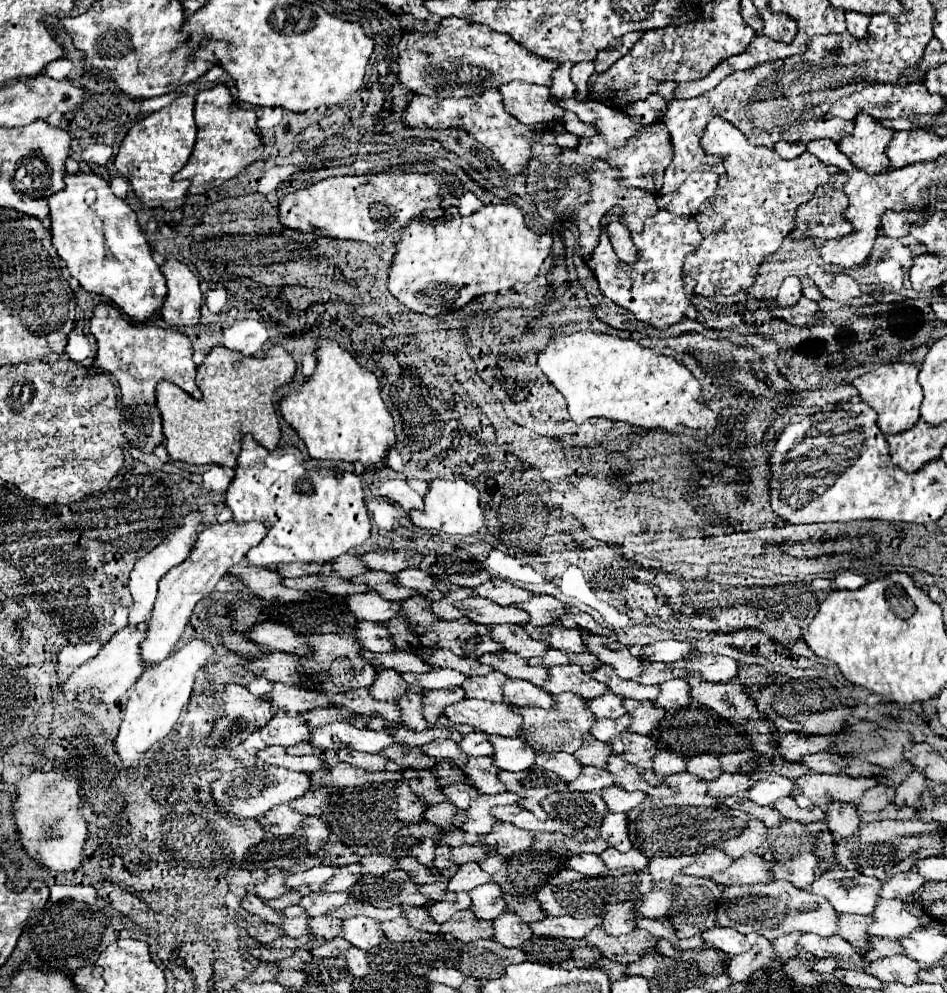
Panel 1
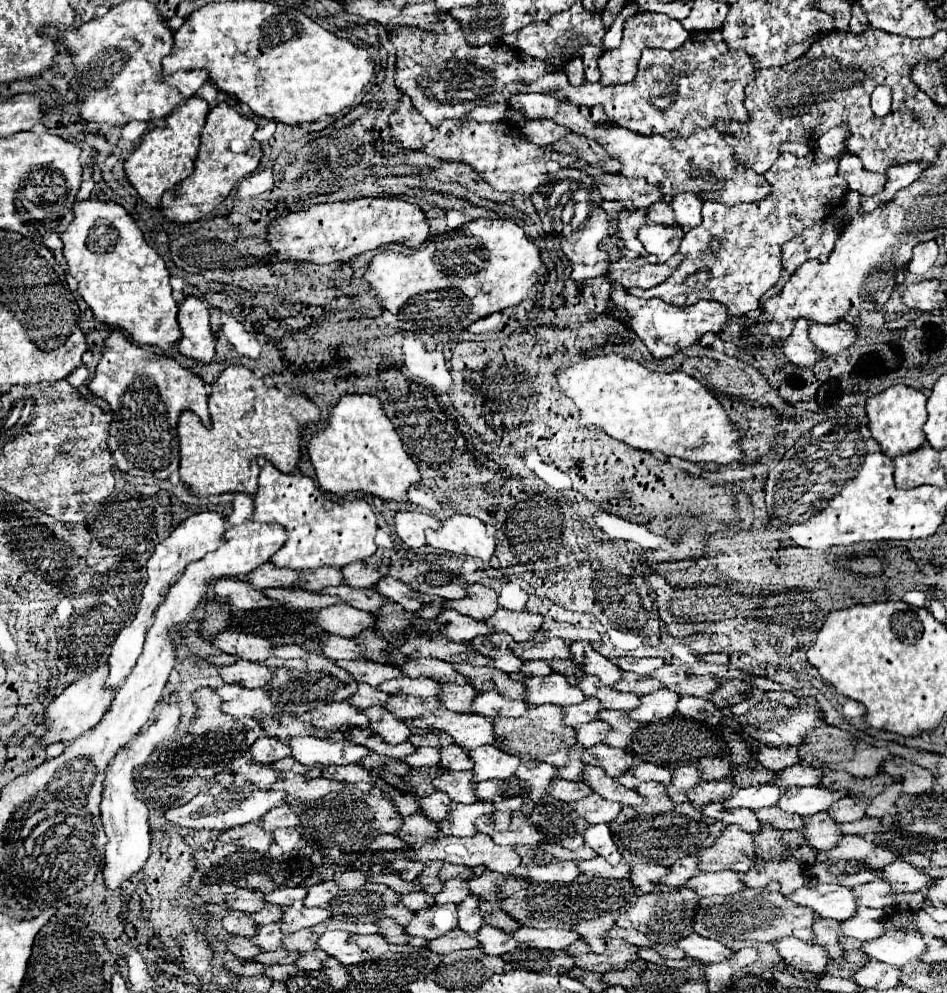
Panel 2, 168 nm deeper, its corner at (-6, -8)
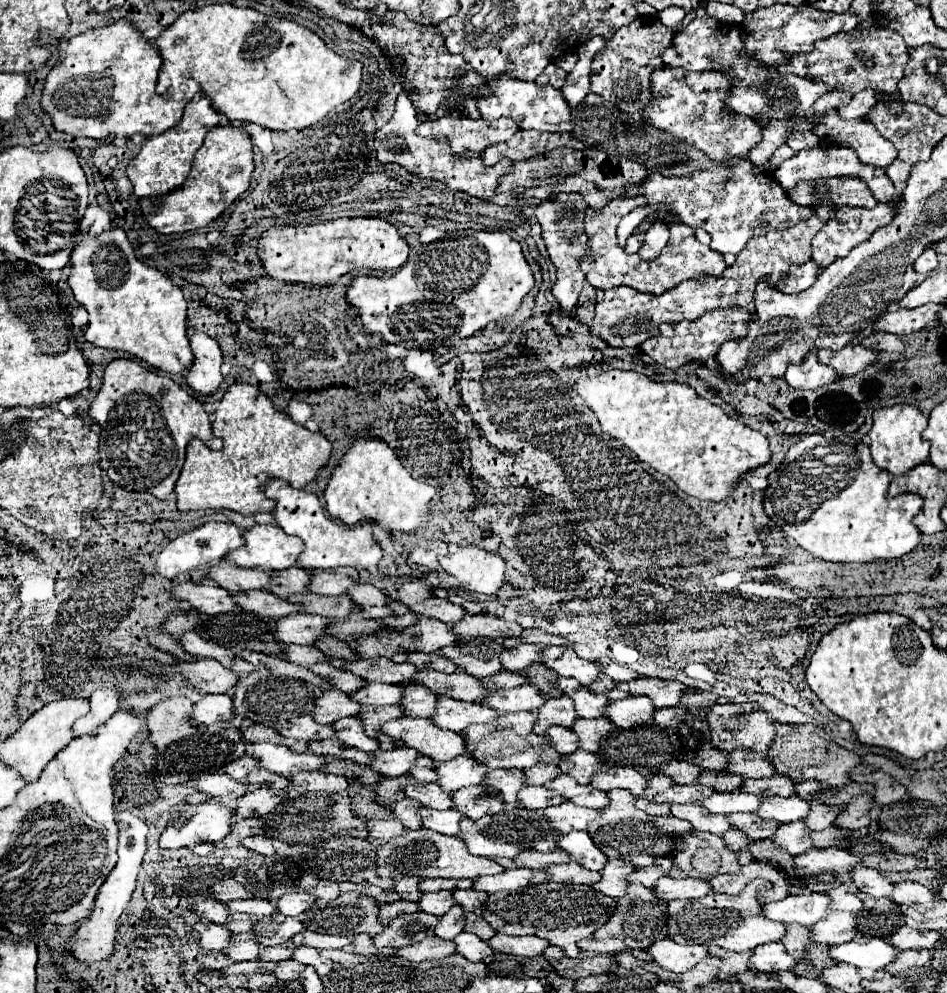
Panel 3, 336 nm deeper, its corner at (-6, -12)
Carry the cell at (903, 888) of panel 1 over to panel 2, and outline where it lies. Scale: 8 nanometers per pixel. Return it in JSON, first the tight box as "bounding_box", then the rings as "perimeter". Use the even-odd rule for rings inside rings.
{"bounding_box":[852,882,894,908],"perimeter":[[[870,882],[862,886],[852,888],[856,894],[858,906],[868,906],[868,908],[886,908],[894,902],[894,892],[886,886],[886,882]]]}

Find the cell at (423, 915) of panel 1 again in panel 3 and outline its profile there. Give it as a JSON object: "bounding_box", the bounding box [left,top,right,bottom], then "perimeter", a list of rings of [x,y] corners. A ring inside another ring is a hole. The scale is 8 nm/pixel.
{"bounding_box":[352,934,380,954],"perimeter":[[[358,934],[352,942],[354,942],[354,952],[358,954],[380,954],[380,948],[374,946],[374,940],[370,934]]]}

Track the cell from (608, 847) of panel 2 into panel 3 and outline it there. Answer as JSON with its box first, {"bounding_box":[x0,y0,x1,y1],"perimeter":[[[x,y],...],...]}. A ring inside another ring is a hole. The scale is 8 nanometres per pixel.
{"bounding_box":[558,832,608,872],"perimeter":[[[570,832],[558,840],[558,846],[562,850],[570,852],[574,856],[574,860],[580,862],[582,866],[586,866],[588,870],[600,872],[608,864],[606,854],[602,854],[602,850],[598,850],[598,846],[594,846],[594,840],[586,832]]]}

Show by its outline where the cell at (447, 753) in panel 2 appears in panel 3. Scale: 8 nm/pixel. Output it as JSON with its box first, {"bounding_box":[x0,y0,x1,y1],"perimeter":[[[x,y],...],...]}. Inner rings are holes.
{"bounding_box":[408,758,436,782],"perimeter":[[[418,758],[412,766],[412,770],[408,772],[410,776],[414,776],[418,782],[434,782],[436,774],[434,774],[434,760],[432,758]]]}

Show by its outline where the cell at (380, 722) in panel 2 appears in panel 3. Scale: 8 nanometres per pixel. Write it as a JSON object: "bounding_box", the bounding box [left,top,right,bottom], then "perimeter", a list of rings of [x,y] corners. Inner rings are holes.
{"bounding_box":[332,716,380,752],"perimeter":[[[358,716],[340,718],[332,726],[336,728],[334,738],[340,740],[340,742],[344,742],[346,746],[354,746],[354,748],[360,748],[364,752],[374,752],[380,746],[380,742],[376,738],[372,738],[372,736],[366,734],[364,722]]]}

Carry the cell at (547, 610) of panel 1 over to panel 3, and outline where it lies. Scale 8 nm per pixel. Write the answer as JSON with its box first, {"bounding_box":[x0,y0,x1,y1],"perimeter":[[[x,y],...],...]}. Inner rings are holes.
{"bounding_box":[452,614,524,640],"perimeter":[[[474,614],[464,616],[462,622],[452,626],[459,638],[486,637],[495,640],[496,638],[508,638],[508,636],[520,636],[524,628],[516,622],[506,622],[504,618],[490,616],[490,614]]]}

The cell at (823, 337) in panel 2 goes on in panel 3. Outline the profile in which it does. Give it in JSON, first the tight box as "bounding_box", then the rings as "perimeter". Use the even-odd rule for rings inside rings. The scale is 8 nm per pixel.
{"bounding_box":[818,344,876,376],"perimeter":[[[846,344],[838,352],[826,348],[818,350],[818,360],[822,364],[832,366],[842,376],[852,376],[858,370],[864,370],[868,364],[874,362],[874,358],[876,358],[874,350],[868,350],[862,344]]]}

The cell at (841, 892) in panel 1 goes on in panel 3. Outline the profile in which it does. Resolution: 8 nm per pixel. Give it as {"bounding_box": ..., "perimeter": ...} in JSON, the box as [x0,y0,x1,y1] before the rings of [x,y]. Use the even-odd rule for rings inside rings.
{"bounding_box":[764,894,830,926],"perimeter":[[[790,894],[784,900],[764,904],[764,916],[778,922],[798,922],[804,926],[814,926],[830,910],[828,894]]]}

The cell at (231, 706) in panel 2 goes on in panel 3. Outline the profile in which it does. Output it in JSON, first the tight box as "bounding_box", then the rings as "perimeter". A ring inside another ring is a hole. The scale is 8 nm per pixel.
{"bounding_box":[192,694,234,724],"perimeter":[[[208,694],[200,702],[196,702],[196,708],[192,712],[192,720],[196,724],[216,724],[234,718],[234,698],[230,698],[228,694]]]}

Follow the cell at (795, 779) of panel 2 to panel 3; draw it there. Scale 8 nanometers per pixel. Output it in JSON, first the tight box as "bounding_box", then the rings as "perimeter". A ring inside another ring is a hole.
{"bounding_box":[742,774,796,796],"perimeter":[[[772,774],[770,778],[758,778],[758,780],[744,780],[742,792],[752,792],[756,796],[790,796],[794,794],[796,782],[792,778],[786,778],[784,774]]]}

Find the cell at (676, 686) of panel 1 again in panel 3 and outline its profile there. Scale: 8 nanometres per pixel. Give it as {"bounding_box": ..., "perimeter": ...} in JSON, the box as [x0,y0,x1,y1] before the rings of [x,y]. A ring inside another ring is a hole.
{"bounding_box":[604,696,654,728],"perimeter":[[[628,696],[624,700],[610,702],[604,716],[608,716],[618,728],[634,728],[654,718],[654,704],[646,696]]]}

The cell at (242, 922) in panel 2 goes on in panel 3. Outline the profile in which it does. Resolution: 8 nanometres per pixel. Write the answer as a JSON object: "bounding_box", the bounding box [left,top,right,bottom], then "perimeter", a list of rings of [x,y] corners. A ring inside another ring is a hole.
{"bounding_box":[194,918,232,950],"perimeter":[[[202,918],[194,928],[200,932],[200,946],[204,950],[224,950],[230,944],[232,932],[224,924],[206,922],[206,918]]]}

